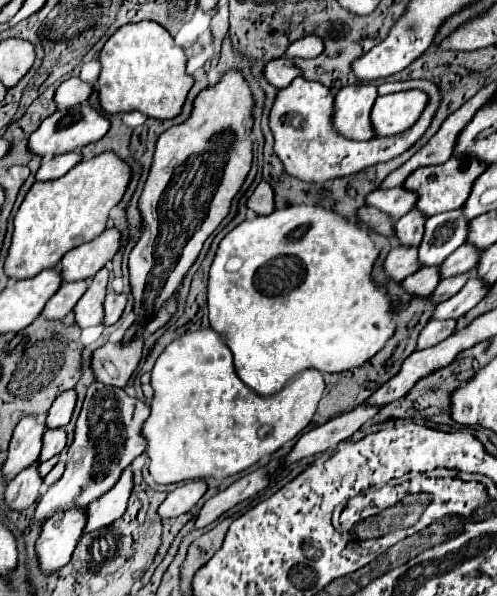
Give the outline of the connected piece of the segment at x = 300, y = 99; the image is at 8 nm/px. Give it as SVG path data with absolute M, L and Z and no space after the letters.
M296 78L292 86L278 92L274 108L270 112L270 128L274 132L276 144L274 150L278 158L282 160L288 174L306 180L306 182L326 182L340 176L356 174L372 164L388 162L408 148L412 148L428 130L438 106L440 106L440 88L434 82L428 80L404 80L404 82L392 82L392 90L410 90L420 88L430 96L430 102L426 106L426 112L420 116L420 120L408 128L402 134L396 134L392 138L374 138L366 142L348 140L336 130L332 130L332 106L334 106L334 94L320 82L310 82L306 78Z

